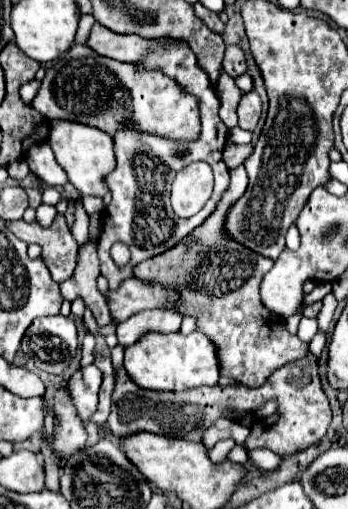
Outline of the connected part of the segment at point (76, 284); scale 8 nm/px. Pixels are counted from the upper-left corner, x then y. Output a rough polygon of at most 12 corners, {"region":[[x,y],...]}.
{"region":[[95,243],[79,249],[73,277],[61,283],[67,301],[83,299],[97,325],[111,323]]}

